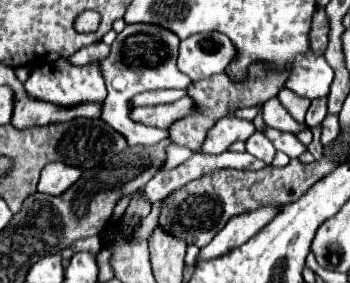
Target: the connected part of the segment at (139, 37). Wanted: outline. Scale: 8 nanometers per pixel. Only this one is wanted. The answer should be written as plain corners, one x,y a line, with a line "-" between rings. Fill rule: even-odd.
153,24
125,26
125,30
117,34
115,42
111,44
109,56
99,60
99,68
101,68
101,74
105,76
107,92
109,94
121,92
121,90
129,92
129,94
123,94
123,108
125,108
129,98
145,90
187,88
191,80
189,76
177,70
177,48
179,48
179,38
165,28
157,28

